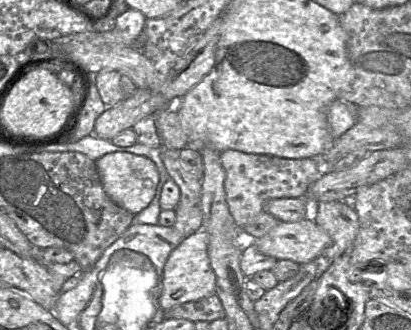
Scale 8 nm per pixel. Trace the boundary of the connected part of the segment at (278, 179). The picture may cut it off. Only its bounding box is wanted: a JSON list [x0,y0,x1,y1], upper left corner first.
[220,150,320,230]

